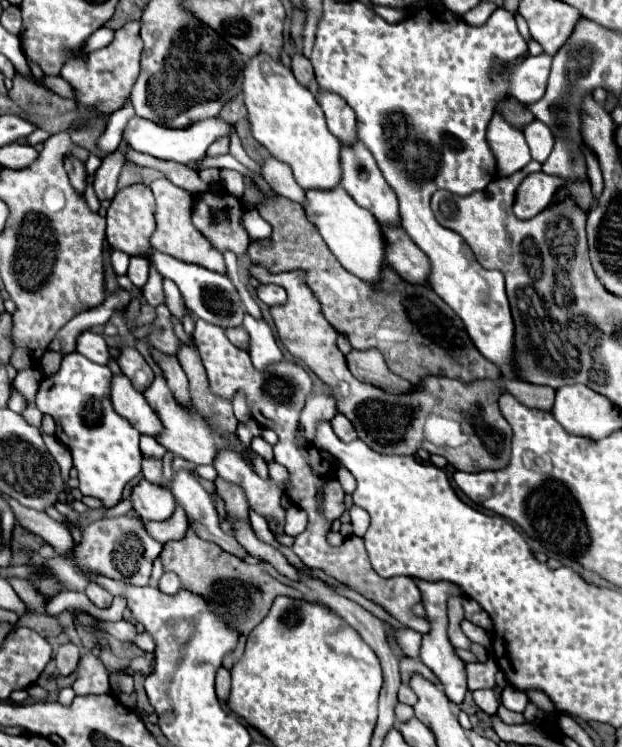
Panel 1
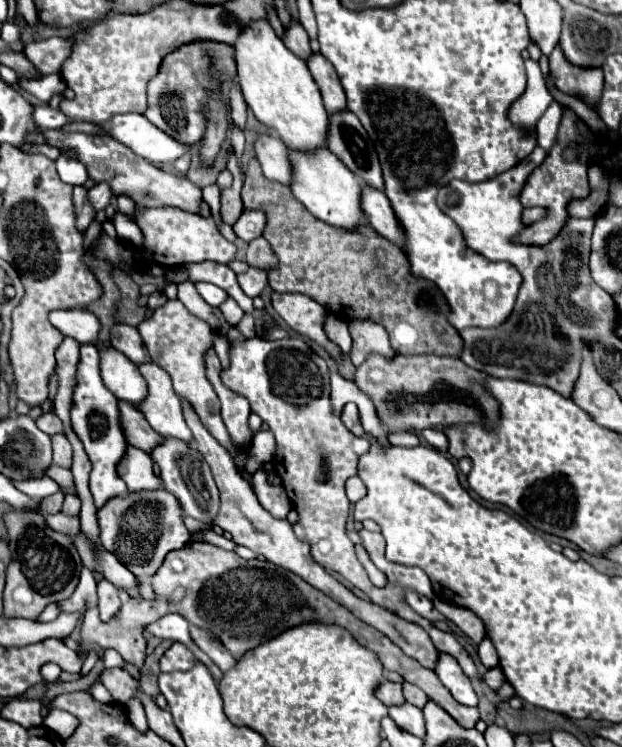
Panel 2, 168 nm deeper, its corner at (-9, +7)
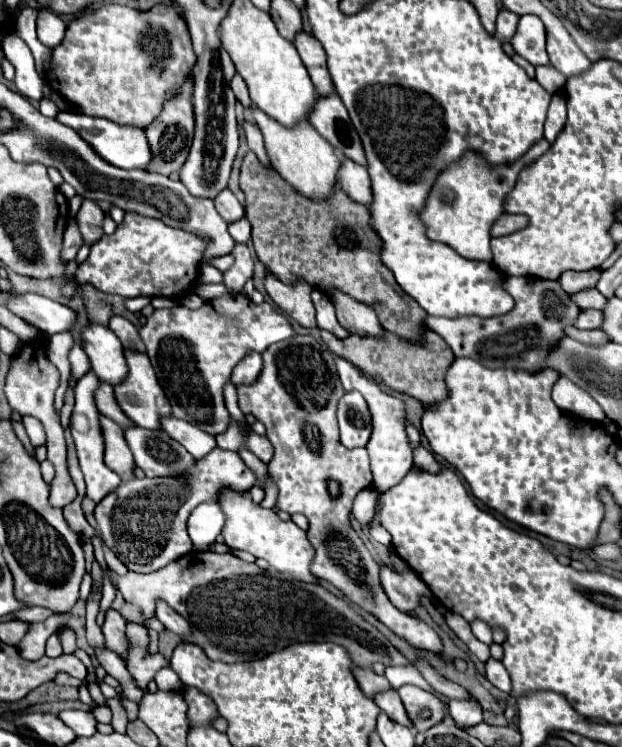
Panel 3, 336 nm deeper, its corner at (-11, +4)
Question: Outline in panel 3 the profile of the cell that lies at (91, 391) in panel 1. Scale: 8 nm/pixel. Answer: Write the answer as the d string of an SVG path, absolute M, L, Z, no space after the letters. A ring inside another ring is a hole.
M88 372L82 380L78 380L78 384L76 384L76 406L74 406L74 412L70 416L70 430L72 430L72 438L74 438L74 446L76 446L76 454L78 454L78 464L80 464L80 470L84 474L84 480L86 480L86 494L94 502L100 502L106 494L116 490L120 484L120 476L116 472L112 472L102 460L104 438L100 432L98 408L94 402L94 390L98 388L98 384L100 384L100 380L94 372Z

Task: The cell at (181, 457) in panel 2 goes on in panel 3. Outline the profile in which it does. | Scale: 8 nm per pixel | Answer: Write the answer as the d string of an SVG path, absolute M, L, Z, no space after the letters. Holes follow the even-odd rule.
M132 426L124 430L124 440L132 450L136 468L140 468L148 478L176 476L176 472L186 472L196 462L186 448L166 436L164 430Z

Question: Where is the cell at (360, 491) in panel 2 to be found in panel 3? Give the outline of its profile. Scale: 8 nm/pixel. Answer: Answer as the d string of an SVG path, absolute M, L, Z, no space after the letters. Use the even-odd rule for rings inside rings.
M366 488L360 496L356 496L352 514L364 528L368 528L374 522L374 514L376 514L376 490L374 488Z

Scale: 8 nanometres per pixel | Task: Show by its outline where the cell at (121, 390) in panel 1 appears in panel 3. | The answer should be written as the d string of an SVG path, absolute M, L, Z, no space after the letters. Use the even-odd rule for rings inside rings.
M88 322L86 328L80 332L82 336L82 348L90 358L92 372L112 386L120 384L126 378L128 366L124 360L124 348L114 336L114 332L108 326Z

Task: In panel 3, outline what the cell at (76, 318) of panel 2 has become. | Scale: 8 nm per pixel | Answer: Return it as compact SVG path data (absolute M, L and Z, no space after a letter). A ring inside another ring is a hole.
M34 292L12 294L10 300L6 302L6 308L24 322L38 326L46 334L58 334L70 330L76 318L76 314L68 306Z

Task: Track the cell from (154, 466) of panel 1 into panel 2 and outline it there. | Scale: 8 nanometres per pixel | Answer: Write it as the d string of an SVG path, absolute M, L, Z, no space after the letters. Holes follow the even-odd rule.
M120 401L120 411L122 411L122 427L128 443L150 455L150 449L154 449L154 445L160 445L164 441L162 435L150 429L142 413L138 413L138 409L128 401Z

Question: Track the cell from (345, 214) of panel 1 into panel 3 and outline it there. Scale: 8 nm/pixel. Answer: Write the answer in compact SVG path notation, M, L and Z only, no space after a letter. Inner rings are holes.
M252 108L256 126L262 130L264 134L264 146L270 158L270 164L280 172L280 176L292 184L300 194L308 196L308 198L330 198L330 194L334 192L336 184L336 174L340 168L340 156L336 154L336 150L312 128L312 124L308 124L306 120L298 122L292 128L282 126L280 122L272 120L268 114L264 114L260 108Z

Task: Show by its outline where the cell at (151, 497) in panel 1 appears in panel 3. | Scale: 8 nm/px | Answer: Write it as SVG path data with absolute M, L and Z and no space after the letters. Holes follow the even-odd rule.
M100 414L100 426L104 432L104 464L112 468L122 480L134 478L134 458L124 442L122 428L116 426L114 420L108 420Z

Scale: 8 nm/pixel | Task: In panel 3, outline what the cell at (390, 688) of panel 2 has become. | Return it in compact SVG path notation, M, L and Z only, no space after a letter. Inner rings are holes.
M352 668L352 674L360 686L360 690L372 698L376 692L384 692L384 690L390 690L390 684L384 676L378 676L376 672L372 672L370 668Z

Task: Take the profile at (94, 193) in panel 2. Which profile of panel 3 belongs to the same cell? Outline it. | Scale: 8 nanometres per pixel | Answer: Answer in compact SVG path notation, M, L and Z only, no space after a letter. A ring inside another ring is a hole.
M84 200L76 216L80 234L84 236L84 244L92 246L96 240L100 240L100 236L104 236L102 220L104 220L104 212L92 200Z

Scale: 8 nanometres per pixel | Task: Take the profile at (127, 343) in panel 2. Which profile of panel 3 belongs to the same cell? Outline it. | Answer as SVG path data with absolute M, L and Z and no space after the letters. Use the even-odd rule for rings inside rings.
M114 316L114 318L110 320L108 328L120 338L120 342L122 342L124 348L138 350L138 352L146 352L144 342L142 342L140 336L138 336L138 328L136 328L132 322L128 322L126 318L122 318L122 316Z

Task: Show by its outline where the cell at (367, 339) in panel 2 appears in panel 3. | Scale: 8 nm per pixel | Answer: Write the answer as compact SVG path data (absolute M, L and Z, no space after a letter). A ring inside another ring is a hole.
M332 290L328 294L328 298L336 308L338 322L352 334L358 330L362 330L370 336L378 336L380 332L384 332L384 328L378 322L376 312L372 312L372 308L368 308L368 304L360 304L360 300L352 298L344 292L336 292L336 290Z

